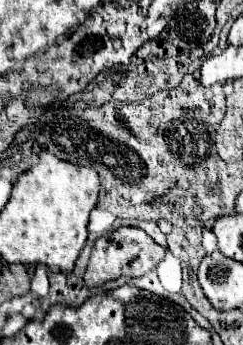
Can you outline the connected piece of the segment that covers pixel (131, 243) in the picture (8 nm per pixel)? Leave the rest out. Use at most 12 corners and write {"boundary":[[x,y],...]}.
{"boundary":[[118,227],[96,239],[84,281],[142,277],[166,249],[146,231]]}

